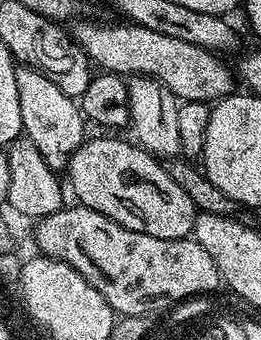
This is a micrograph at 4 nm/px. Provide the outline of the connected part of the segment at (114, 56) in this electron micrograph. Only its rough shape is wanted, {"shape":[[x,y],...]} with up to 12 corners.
{"shape":[[128,21],[75,37],[110,74],[159,80],[181,102],[234,93],[224,57]]}

